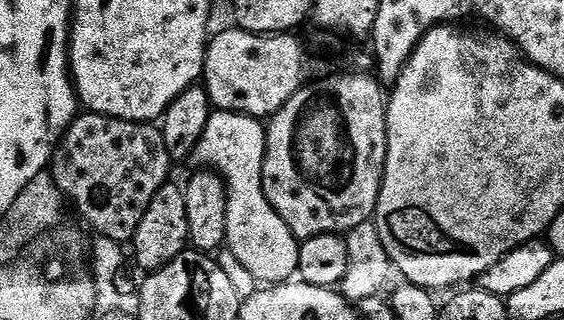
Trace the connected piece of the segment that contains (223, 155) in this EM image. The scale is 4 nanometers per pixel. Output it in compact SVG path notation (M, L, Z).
M214 110L208 119L207 127L200 136L199 143L193 148L190 164L197 165L216 173L225 184L228 195L227 231L225 232L226 248L229 248L236 259L248 269L257 282L284 284L292 280L297 273L299 263L300 240L287 227L282 217L271 207L263 191L263 159L266 155L266 126L255 117L241 113Z

